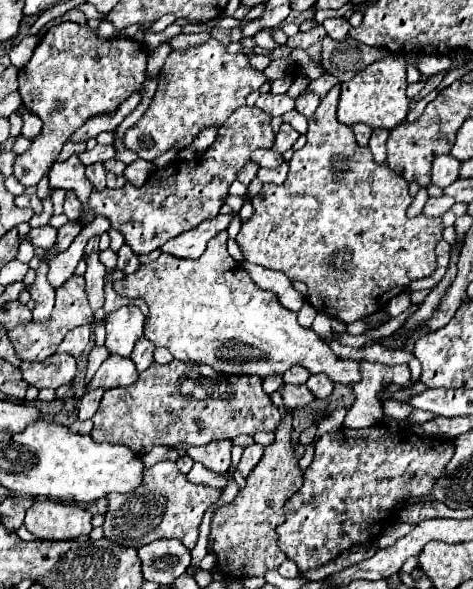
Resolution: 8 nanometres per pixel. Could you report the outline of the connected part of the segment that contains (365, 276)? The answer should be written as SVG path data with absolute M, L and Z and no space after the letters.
M333 86L333 90L321 100L321 104L317 106L315 114L309 118L309 130L307 130L307 144L293 152L293 158L289 162L289 176L287 182L283 186L263 186L261 192L253 198L253 208L255 214L249 222L245 222L241 226L241 232L235 236L235 242L239 244L243 256L247 262L259 264L263 268L271 268L271 270L279 270L283 272L289 280L299 280L307 286L307 302L317 310L323 312L331 318L341 320L343 324L351 324L357 322L365 316L371 316L373 312L379 312L387 306L387 302L391 298L395 298L397 294L401 294L409 282L413 280L421 280L421 278L429 278L435 272L435 246L443 236L443 222L441 218L427 218L425 214L419 214L417 218L407 218L407 208L411 206L413 198L409 196L409 182L405 182L403 178L399 178L399 174L395 174L393 170L389 170L385 164L375 164L371 158L371 152L367 146L357 146L355 138L353 138L353 130L341 122L337 122L337 100L339 100L339 86Z

